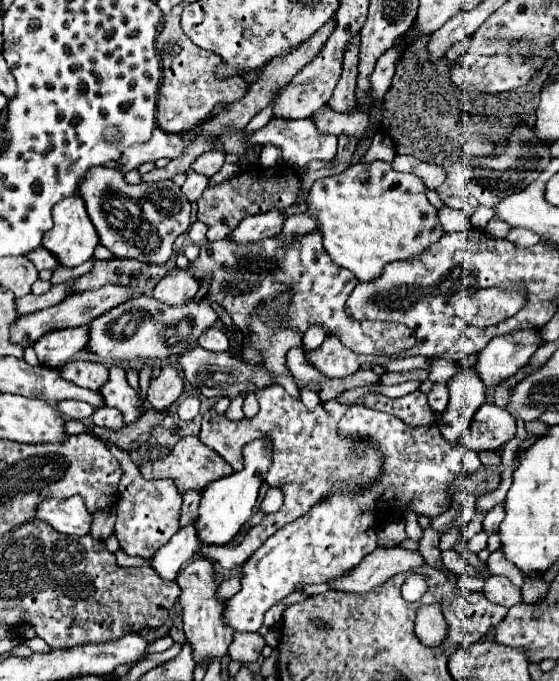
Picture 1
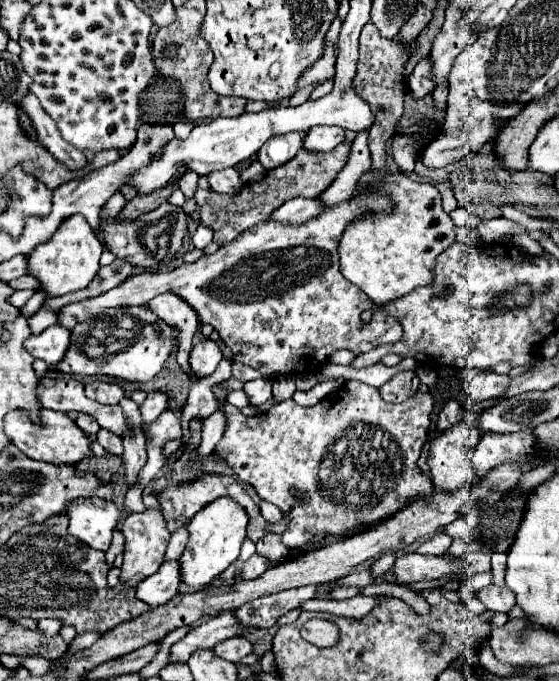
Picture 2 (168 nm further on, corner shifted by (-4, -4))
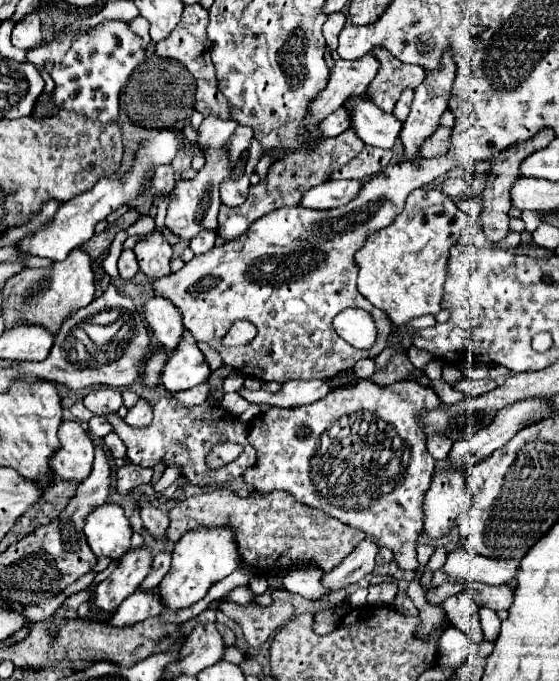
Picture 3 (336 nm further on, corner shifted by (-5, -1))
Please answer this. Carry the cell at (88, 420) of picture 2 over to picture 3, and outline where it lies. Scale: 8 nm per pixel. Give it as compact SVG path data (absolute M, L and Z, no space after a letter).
M92 417L90 423L88 423L88 427L90 427L90 433L94 437L98 437L98 439L102 439L104 435L108 435L108 433L114 431L114 427L110 425L110 421L106 417Z

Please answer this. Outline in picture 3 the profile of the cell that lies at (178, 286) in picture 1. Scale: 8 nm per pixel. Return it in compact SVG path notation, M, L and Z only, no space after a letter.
M152 297L142 305L144 319L154 337L168 349L174 349L186 331L180 311L164 297Z

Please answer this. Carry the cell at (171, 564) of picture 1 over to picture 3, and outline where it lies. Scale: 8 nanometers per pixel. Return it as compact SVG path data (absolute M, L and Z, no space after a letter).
M136 591L130 595L130 599L124 599L118 611L106 621L110 627L132 627L144 619L156 617L162 613L162 605L158 603L158 591L152 591L150 595L142 595L142 591Z

